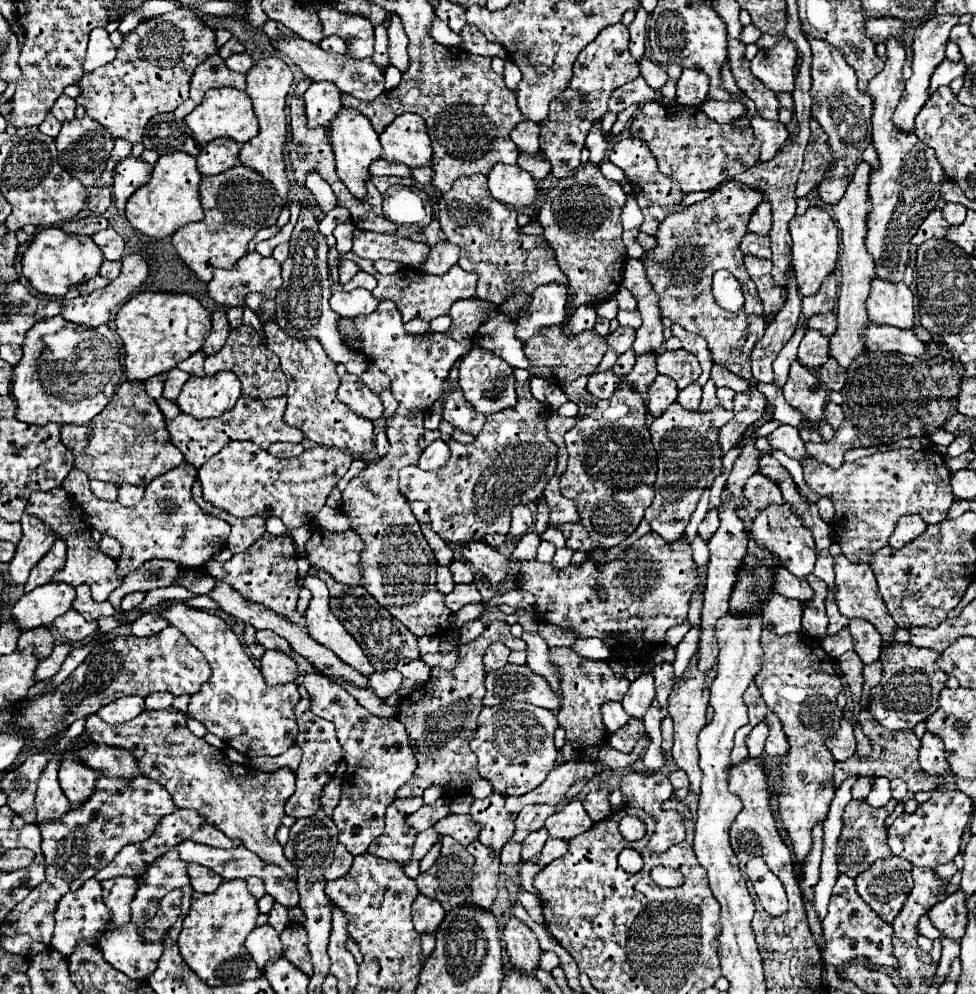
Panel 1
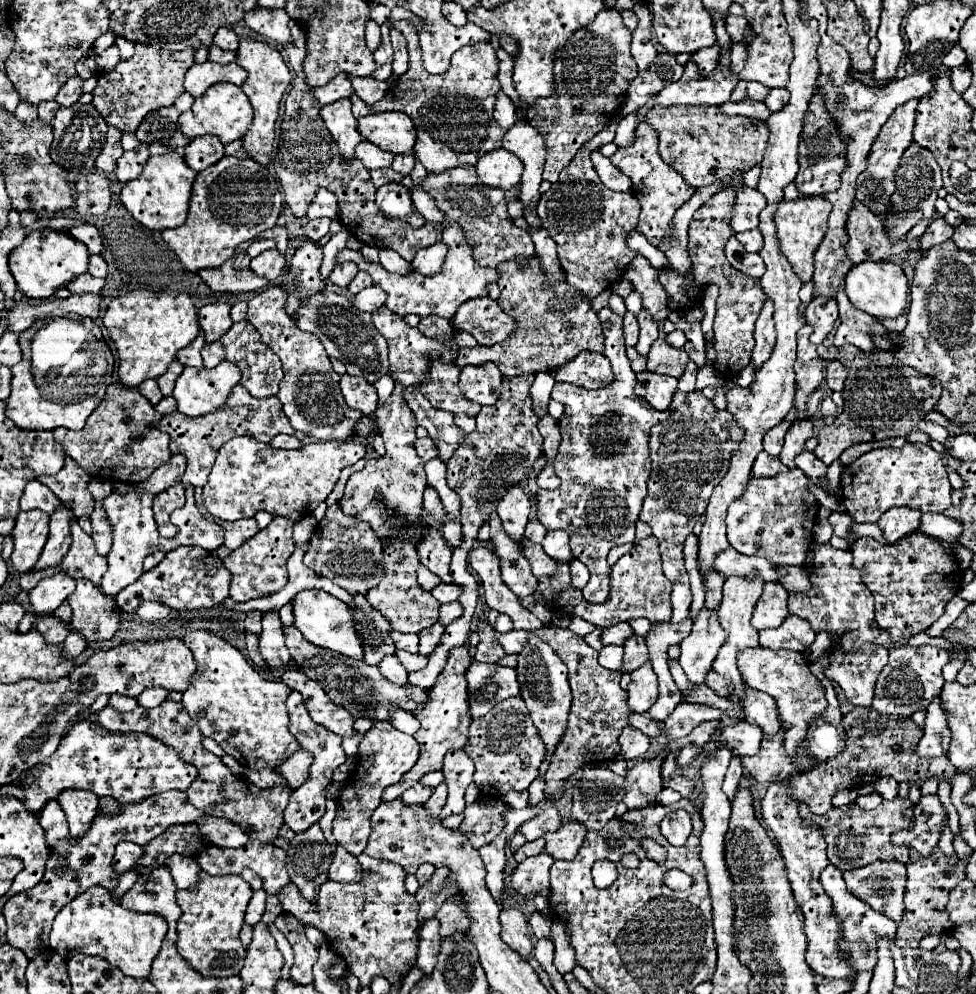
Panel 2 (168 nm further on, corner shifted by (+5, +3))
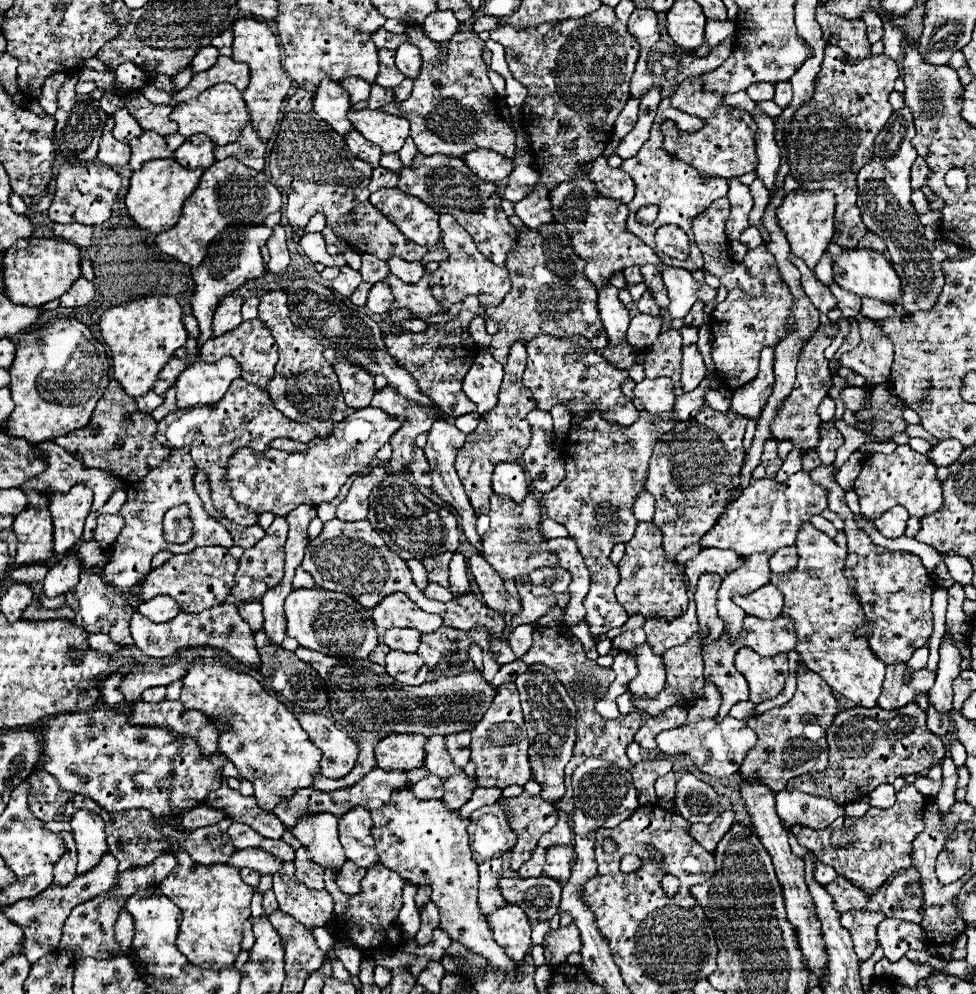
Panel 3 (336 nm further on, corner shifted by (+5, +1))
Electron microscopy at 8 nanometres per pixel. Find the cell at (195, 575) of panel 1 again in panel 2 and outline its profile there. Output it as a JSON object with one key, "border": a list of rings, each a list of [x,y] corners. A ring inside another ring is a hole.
{"border":[[[179,546],[167,552],[159,566],[143,572],[135,584],[119,592],[115,600],[123,612],[135,612],[143,600],[159,600],[173,610],[203,610],[221,604],[229,596],[229,584],[231,574],[221,558],[199,546]]]}

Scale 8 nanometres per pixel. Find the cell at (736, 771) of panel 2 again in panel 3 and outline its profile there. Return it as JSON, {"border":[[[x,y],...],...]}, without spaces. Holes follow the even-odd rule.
{"border":[[[725,808],[721,816],[713,824],[693,824],[691,834],[699,838],[699,844],[707,848],[715,848],[717,842],[723,838],[723,834],[729,830],[729,826],[735,822],[733,808]]]}

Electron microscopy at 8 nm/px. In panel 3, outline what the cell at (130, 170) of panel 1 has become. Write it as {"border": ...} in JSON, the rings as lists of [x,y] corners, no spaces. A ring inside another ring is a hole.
{"border":[[[143,132],[139,138],[133,138],[129,142],[131,146],[131,160],[129,166],[131,170],[139,170],[143,162],[153,160],[153,158],[171,158],[173,152],[169,152],[165,140],[157,132]]]}

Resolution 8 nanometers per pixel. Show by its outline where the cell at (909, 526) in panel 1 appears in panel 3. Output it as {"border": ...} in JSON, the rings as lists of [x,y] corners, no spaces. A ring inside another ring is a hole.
{"border":[[[895,506],[889,512],[885,512],[879,520],[875,520],[875,526],[885,538],[899,538],[905,534],[907,520],[909,512],[903,506]]]}

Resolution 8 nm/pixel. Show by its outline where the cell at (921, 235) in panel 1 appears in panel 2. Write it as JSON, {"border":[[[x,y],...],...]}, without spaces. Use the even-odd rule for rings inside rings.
{"border":[[[933,220],[931,226],[927,228],[927,232],[921,236],[921,248],[923,250],[929,250],[931,246],[937,246],[937,244],[943,244],[945,240],[949,240],[953,234],[953,228],[943,220]]]}

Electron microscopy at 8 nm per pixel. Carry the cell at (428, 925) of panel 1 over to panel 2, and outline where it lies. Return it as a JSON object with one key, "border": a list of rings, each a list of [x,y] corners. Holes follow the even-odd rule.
{"border":[[[431,918],[419,930],[419,956],[417,956],[417,964],[415,964],[425,976],[431,976],[431,972],[435,968],[435,962],[439,956],[439,946],[441,946],[439,922],[437,922],[437,918]]]}

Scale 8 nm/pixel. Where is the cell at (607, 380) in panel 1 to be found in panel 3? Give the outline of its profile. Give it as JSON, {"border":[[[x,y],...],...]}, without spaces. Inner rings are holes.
{"border":[[[537,336],[527,344],[527,368],[523,374],[523,384],[533,392],[537,408],[541,410],[551,410],[555,404],[567,404],[575,414],[597,408],[607,420],[629,426],[639,418],[639,412],[621,392],[625,378],[627,372],[611,366],[583,336],[563,340],[553,336]]]}

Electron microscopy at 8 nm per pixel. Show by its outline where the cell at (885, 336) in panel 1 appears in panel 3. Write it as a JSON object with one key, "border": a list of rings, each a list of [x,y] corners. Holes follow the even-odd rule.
{"border":[[[835,282],[829,288],[831,288],[831,292],[837,298],[837,306],[839,306],[843,318],[857,318],[861,314],[861,298],[859,296],[855,296],[855,294],[839,288]]]}

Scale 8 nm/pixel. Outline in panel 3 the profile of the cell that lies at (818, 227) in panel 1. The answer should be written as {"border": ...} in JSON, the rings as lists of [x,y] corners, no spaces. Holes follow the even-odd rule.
{"border":[[[797,190],[785,196],[783,204],[779,206],[779,226],[785,230],[787,240],[791,244],[791,252],[805,260],[805,264],[813,270],[823,252],[827,250],[827,244],[831,236],[835,234],[835,200],[831,190],[817,190],[817,192],[805,192]]]}

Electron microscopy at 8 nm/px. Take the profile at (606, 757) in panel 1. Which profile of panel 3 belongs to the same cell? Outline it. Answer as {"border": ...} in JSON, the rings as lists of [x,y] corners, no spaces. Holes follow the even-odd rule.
{"border":[[[559,818],[557,824],[549,832],[545,832],[539,840],[539,846],[543,846],[543,848],[555,846],[555,844],[573,844],[573,834],[571,834],[571,828],[567,826],[565,818]]]}

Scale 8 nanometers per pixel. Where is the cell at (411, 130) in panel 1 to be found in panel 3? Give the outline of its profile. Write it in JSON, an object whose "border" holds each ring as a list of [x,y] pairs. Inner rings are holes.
{"border":[[[351,110],[349,122],[385,154],[399,152],[409,138],[409,122],[401,116],[393,116],[381,110]]]}

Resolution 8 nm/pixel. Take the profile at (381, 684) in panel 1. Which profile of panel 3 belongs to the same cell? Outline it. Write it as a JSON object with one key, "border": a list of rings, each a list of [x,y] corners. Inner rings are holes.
{"border":[[[391,650],[387,654],[385,670],[391,678],[395,678],[401,684],[419,686],[425,682],[429,668],[423,664],[423,658],[419,654],[407,654],[401,650]]]}

